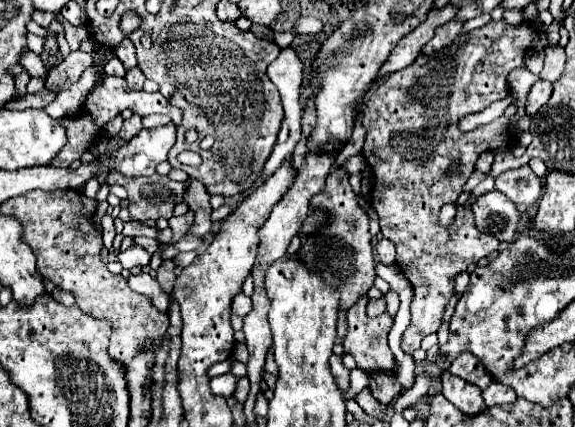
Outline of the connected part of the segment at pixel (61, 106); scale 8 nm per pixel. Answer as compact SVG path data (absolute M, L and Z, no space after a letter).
M92 65L92 67L88 67L88 69L82 73L82 77L80 77L70 89L64 89L64 91L60 91L60 93L56 95L56 99L54 99L50 105L46 105L44 111L46 111L48 115L52 115L54 119L62 119L62 117L66 117L68 113L74 115L74 113L82 107L82 103L86 101L86 95L88 95L88 91L90 91L90 87L96 85L96 81L98 81L98 77L100 77L102 73L104 73L102 65Z

